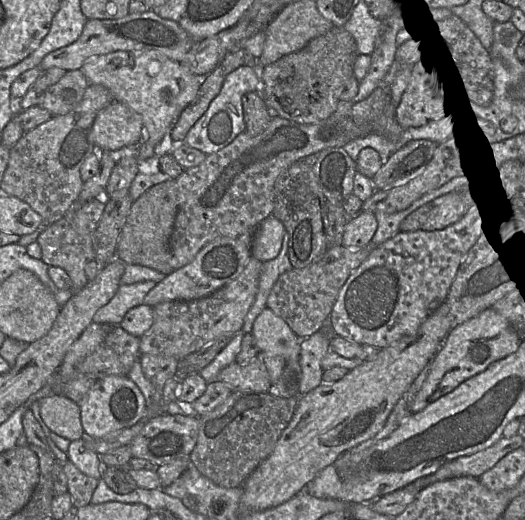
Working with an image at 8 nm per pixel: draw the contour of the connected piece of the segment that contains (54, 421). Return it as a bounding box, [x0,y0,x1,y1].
[39,394,85,441]

